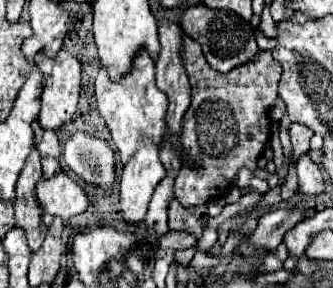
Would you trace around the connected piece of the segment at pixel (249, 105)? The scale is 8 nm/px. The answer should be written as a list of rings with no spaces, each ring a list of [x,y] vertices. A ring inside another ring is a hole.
[[[190,37],[184,39],[182,57],[192,85],[192,103],[182,121],[180,141],[186,155],[198,163],[198,169],[186,167],[186,163],[182,165],[174,179],[174,195],[184,207],[190,207],[208,203],[216,199],[214,195],[220,197],[228,185],[232,187],[240,167],[248,167],[250,171],[258,169],[256,161],[262,157],[272,135],[270,109],[278,99],[276,89],[282,69],[274,63],[270,51],[260,51],[254,61],[220,73],[208,65],[200,45]]]

